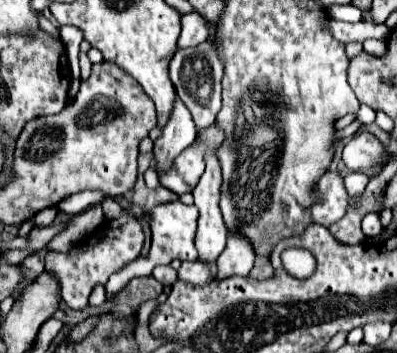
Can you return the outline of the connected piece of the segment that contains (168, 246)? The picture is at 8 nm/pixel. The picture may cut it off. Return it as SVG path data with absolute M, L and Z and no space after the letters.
M179 199L155 205L151 209L151 251L149 261L155 265L169 265L173 259L179 261L197 261L199 253L195 249L195 231L197 231L197 217L199 211L195 205L183 205Z

